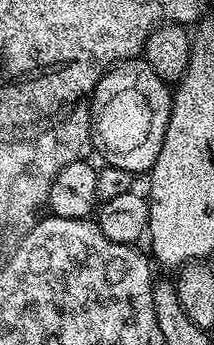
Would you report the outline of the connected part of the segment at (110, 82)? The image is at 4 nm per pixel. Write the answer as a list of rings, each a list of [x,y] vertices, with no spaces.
[[[142,57],[127,58],[106,70],[95,85],[95,93],[89,98],[93,134],[97,139],[97,150],[103,153],[102,161],[108,166],[125,168],[132,176],[139,176],[142,170],[143,173],[150,171],[151,165],[157,160],[163,147],[171,115],[172,97],[172,87],[163,82],[161,76],[157,76],[157,72],[153,72],[153,68],[149,68],[149,64]]]

